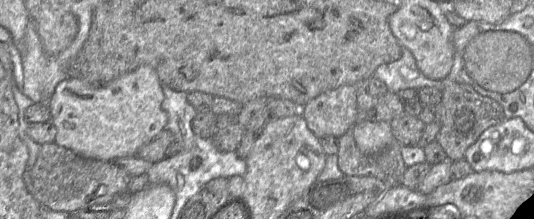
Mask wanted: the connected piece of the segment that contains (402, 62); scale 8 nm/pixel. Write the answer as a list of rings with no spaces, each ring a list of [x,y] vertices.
[[[403,46],[401,57],[394,62],[380,65],[375,70],[373,77],[382,81],[387,90],[393,93],[422,87],[440,87],[441,89],[442,82],[423,75],[410,50]]]

